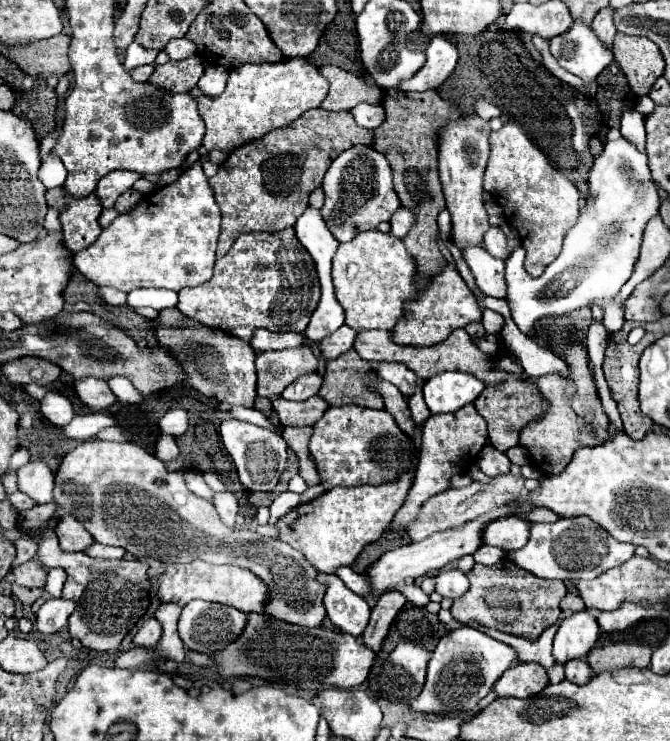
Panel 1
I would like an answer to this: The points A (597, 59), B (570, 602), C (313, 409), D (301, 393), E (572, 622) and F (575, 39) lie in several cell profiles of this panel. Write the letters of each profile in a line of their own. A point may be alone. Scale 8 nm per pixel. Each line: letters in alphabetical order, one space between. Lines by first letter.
A F
B
C
D
E

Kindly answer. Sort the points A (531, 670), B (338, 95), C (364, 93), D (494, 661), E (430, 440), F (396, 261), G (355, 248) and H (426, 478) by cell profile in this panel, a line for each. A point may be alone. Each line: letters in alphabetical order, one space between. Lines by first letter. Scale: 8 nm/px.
A
B C
D
E H
F G

